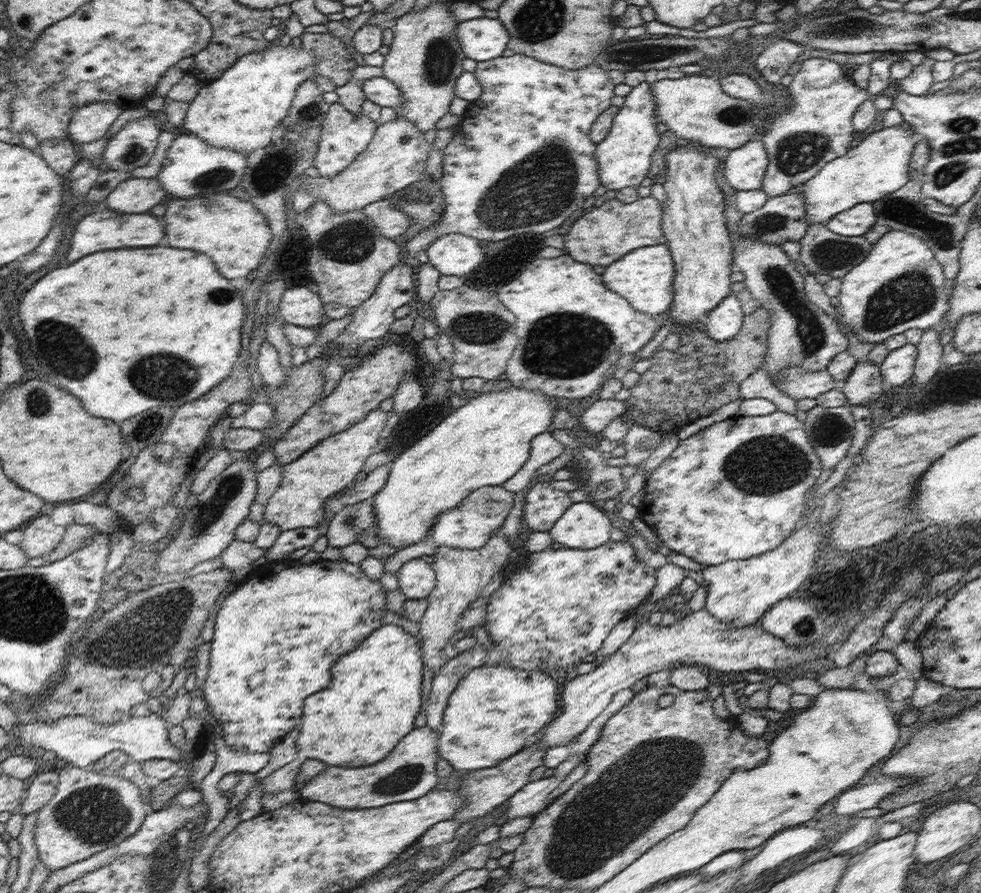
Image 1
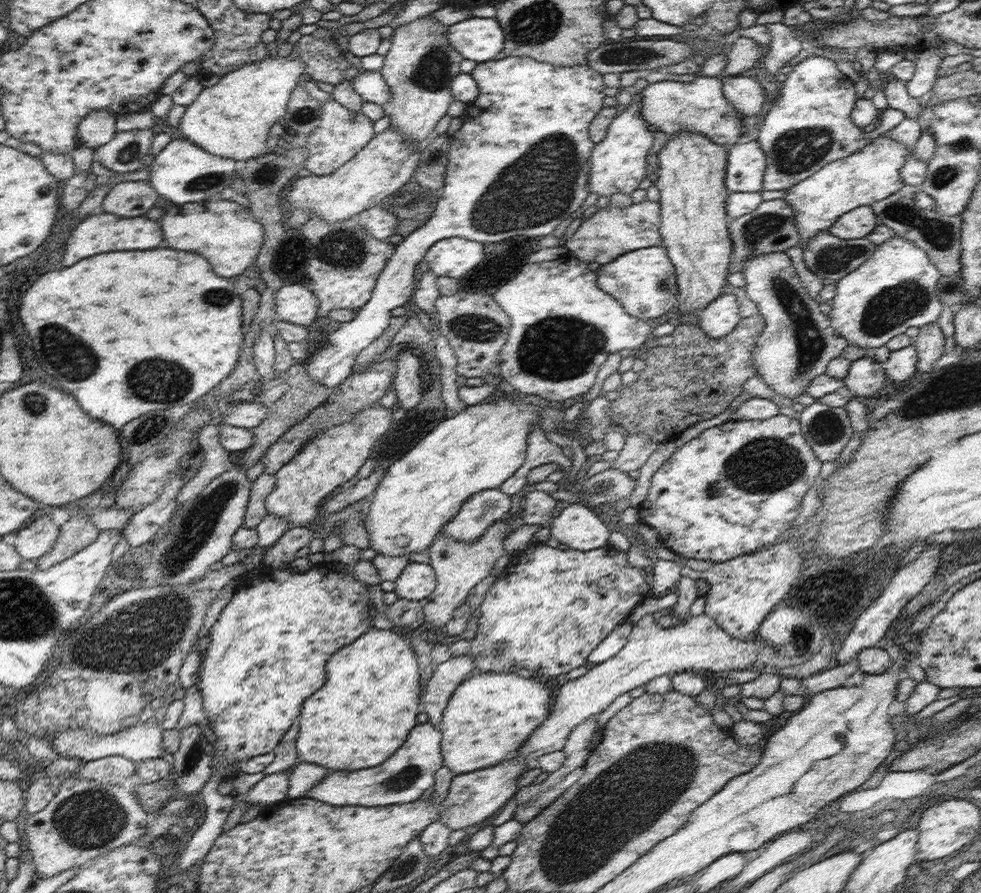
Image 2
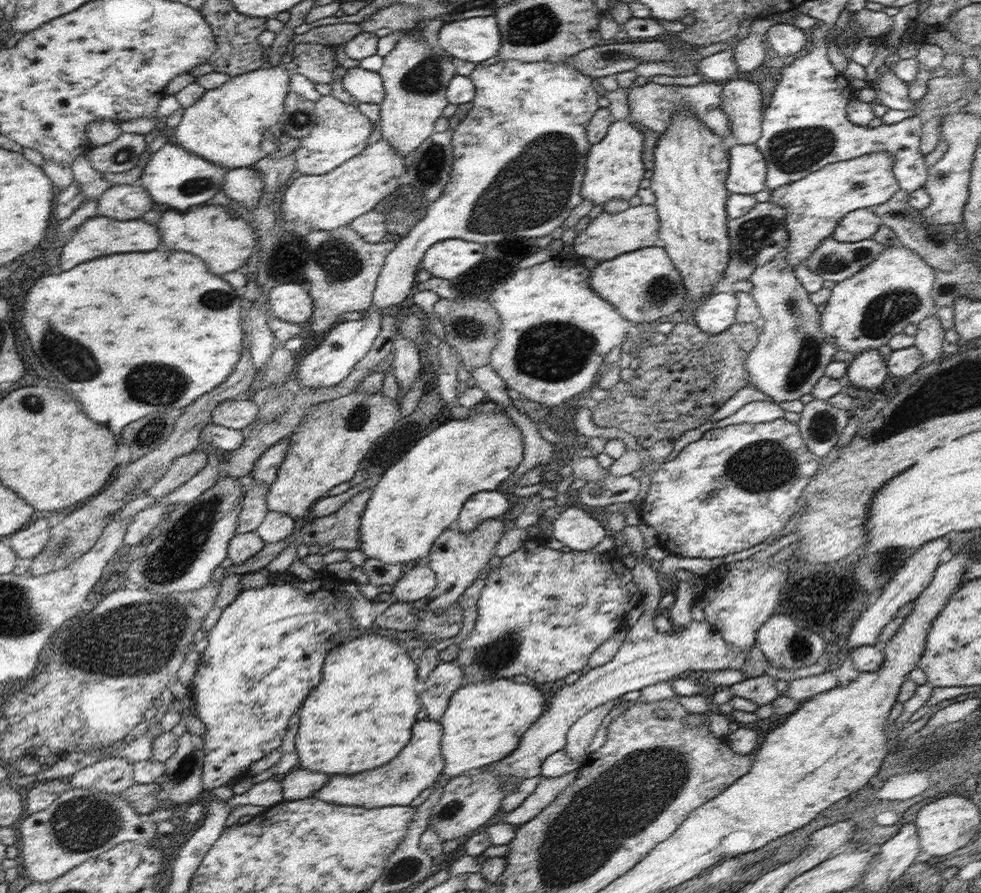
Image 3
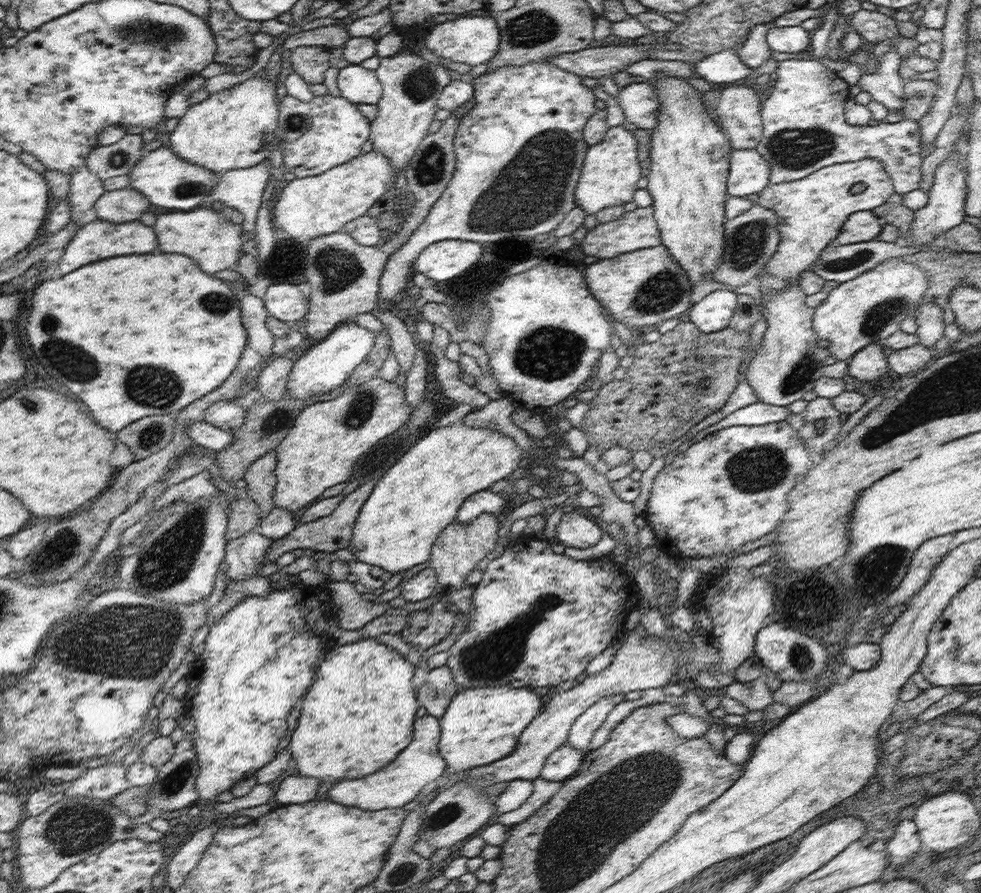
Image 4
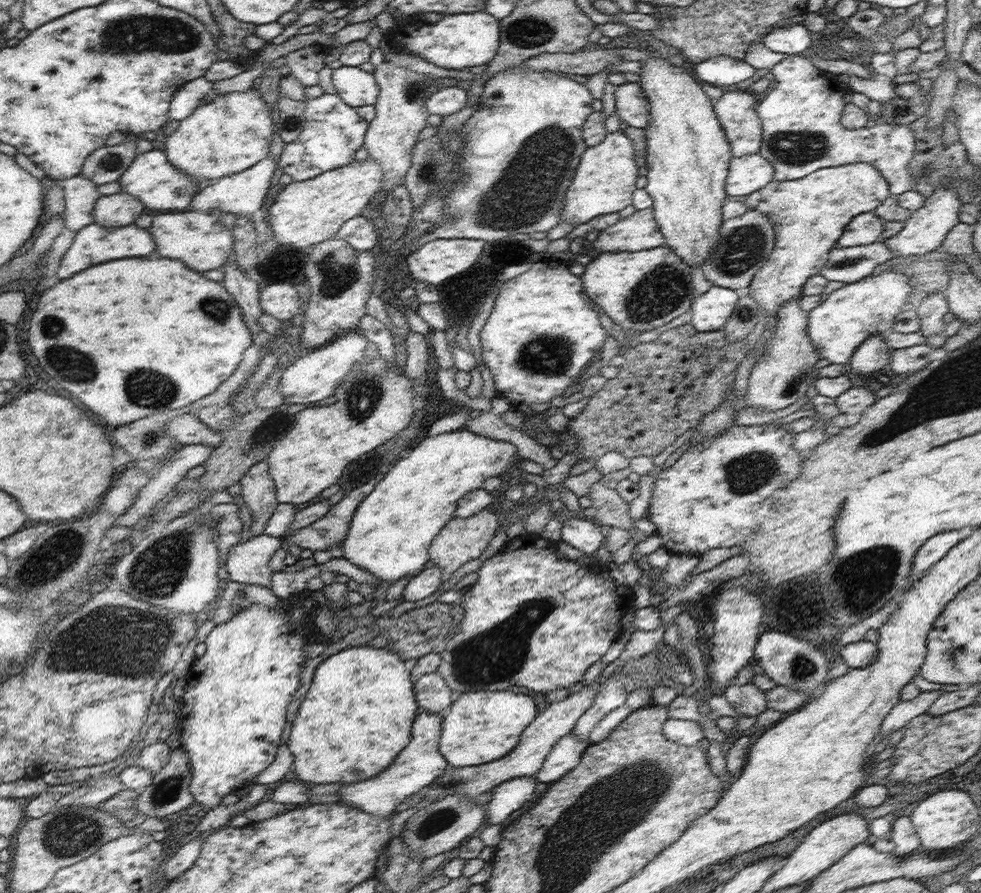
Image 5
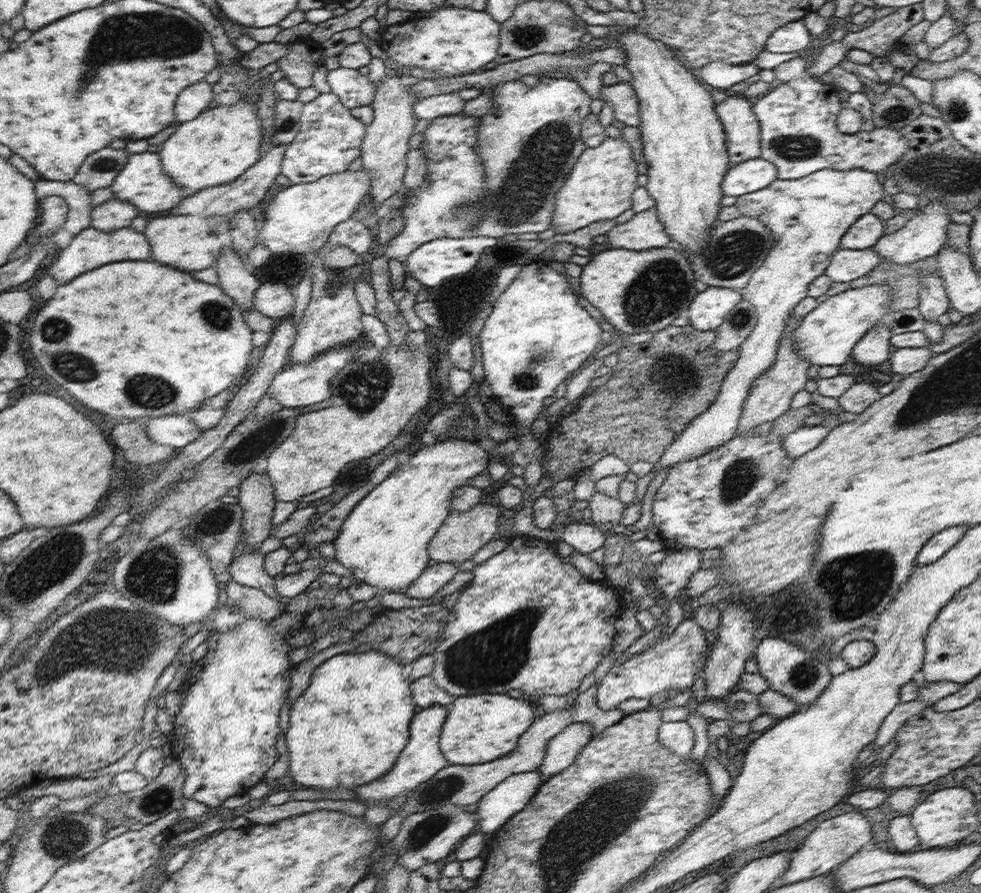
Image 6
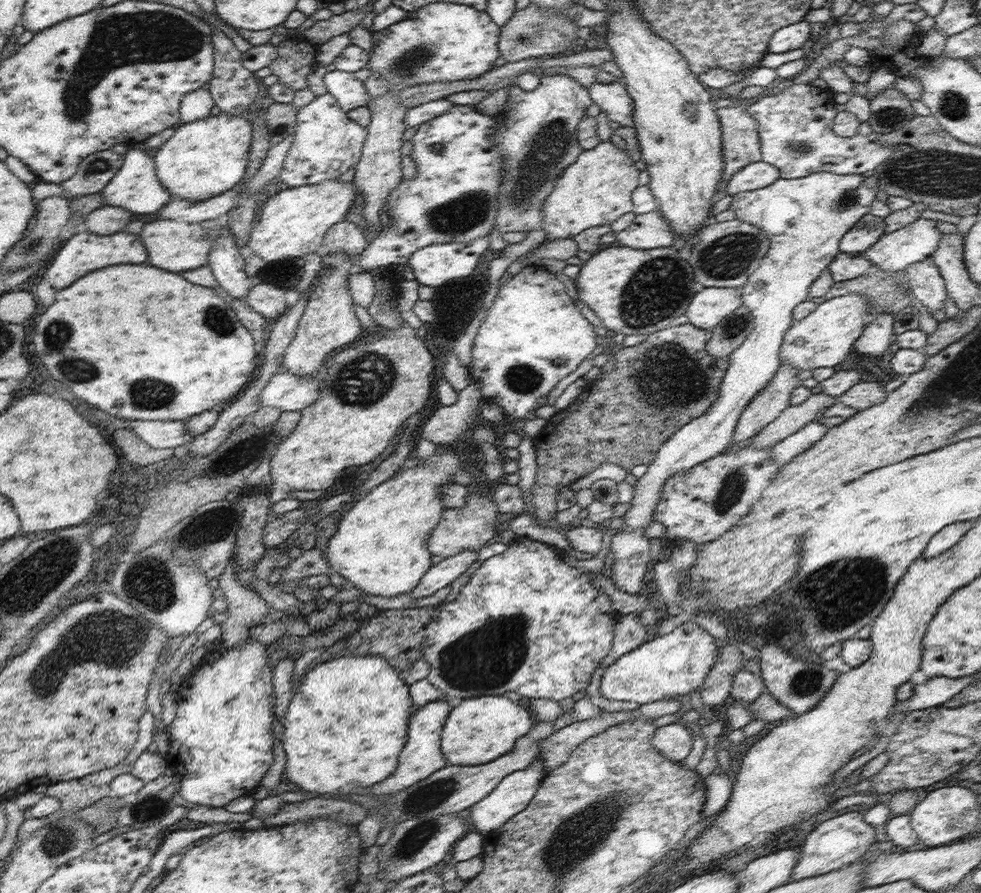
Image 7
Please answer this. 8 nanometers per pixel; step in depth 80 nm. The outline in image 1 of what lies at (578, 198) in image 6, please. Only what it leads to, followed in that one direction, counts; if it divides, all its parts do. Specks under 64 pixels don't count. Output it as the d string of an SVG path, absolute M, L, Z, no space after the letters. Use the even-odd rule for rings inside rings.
M644 80L626 95L624 104L619 107L619 111L612 121L610 132L602 142L597 144L596 161L598 161L598 169L600 169L601 186L606 187L608 191L620 191L628 187L638 187L647 178L652 154L660 142L660 133L656 131L657 124L654 95L651 85Z

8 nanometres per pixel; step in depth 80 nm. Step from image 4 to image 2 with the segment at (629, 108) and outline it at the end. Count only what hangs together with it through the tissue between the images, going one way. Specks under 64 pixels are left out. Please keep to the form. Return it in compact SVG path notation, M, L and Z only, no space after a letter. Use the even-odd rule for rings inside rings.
M696 73L696 79L690 83L679 81L661 81L648 83L646 88L641 92L641 113L642 118L647 124L658 126L666 136L677 135L680 131L692 131L704 134L710 137L716 144L726 145L728 147L735 145L736 140L743 135L742 119L740 110L737 110L733 104L726 100L723 94L723 76L704 76Z

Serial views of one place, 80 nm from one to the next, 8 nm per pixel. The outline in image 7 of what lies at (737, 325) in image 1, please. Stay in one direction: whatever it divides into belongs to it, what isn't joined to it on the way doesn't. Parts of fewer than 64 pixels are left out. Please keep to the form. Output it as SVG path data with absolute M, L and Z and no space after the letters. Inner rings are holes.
M705 287L692 298L686 314L694 326L711 329L742 304L742 294L738 287Z

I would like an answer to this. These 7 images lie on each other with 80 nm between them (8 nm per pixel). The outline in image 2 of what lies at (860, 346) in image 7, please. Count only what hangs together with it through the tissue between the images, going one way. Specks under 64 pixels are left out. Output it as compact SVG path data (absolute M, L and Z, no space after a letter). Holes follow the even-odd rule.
M864 356L850 363L848 374L843 381L844 386L853 396L859 398L870 396L879 399L879 390L885 385L888 376L883 363L876 359Z

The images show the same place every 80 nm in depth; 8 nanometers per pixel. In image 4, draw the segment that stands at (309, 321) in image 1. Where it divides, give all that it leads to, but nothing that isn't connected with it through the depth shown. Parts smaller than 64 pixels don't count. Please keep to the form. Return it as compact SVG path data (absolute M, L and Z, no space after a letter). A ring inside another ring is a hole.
M292 283L271 284L263 302L268 315L290 324L301 324L309 309L309 300Z

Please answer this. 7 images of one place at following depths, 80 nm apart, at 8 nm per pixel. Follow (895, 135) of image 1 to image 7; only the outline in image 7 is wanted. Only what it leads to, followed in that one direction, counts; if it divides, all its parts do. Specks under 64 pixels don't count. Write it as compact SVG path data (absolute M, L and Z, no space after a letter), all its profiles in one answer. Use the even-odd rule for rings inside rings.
M816 172L804 178L780 178L765 188L732 196L729 209L735 212L736 219L754 225L770 239L768 252L760 266L750 273L740 288L742 302L752 311L755 325L741 346L731 354L718 398L712 406L666 440L647 466L644 476L637 480L632 505L623 515L620 532L611 539L612 561L604 570L620 590L636 595L645 584L642 580L652 558L650 539L644 532L653 521L663 484L671 476L714 458L732 445L740 415L777 374L781 365L781 344L786 331L794 323L794 308L807 300L811 284L840 252L841 238L862 216L869 214L874 199L881 195L876 189L864 186L865 179L864 174Z

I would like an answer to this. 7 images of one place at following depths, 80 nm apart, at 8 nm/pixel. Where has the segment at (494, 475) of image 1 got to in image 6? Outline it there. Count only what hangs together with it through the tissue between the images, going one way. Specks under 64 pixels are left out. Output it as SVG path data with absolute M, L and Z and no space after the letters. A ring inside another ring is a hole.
M448 437L431 447L423 445L410 457L408 463L398 463L393 473L386 480L378 483L362 500L359 500L343 520L339 535L333 542L335 559L353 574L353 578L362 580L374 588L386 588L390 591L407 589L428 568L431 558L427 546L442 526L444 519L450 514L449 504L453 492L461 486L466 486L468 480L476 475L485 474L492 455L502 459L505 454L516 451L519 448L518 441L518 439L510 439L496 444L495 454L486 452L478 440L470 442Z

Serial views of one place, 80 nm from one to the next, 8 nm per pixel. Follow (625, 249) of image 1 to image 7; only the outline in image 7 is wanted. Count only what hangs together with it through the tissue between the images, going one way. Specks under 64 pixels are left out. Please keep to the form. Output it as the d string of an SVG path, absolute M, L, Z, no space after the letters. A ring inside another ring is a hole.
M656 210L636 215L628 228L614 234L616 241L624 246L648 250L679 245L670 228L667 220Z

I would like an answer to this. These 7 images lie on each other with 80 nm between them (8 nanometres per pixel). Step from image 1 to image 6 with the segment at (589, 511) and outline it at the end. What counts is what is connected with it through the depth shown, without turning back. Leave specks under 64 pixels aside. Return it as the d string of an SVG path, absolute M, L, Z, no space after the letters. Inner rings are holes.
M575 519L574 523L563 527L559 533L564 542L582 554L590 554L590 552L602 548L606 537L606 534L598 528L594 528L592 524L581 519Z

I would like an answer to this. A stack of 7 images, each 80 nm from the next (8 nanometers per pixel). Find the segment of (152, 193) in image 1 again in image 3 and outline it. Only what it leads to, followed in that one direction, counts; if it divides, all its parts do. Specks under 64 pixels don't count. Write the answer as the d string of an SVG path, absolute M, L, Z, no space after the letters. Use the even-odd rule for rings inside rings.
M140 184L114 185L99 196L96 215L128 221L140 219L142 214L156 208L150 193Z

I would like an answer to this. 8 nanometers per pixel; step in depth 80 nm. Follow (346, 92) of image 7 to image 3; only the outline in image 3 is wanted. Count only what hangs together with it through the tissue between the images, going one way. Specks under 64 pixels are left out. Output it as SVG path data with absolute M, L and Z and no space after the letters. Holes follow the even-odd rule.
M359 66L345 70L342 86L358 103L382 104L385 97L380 74Z

